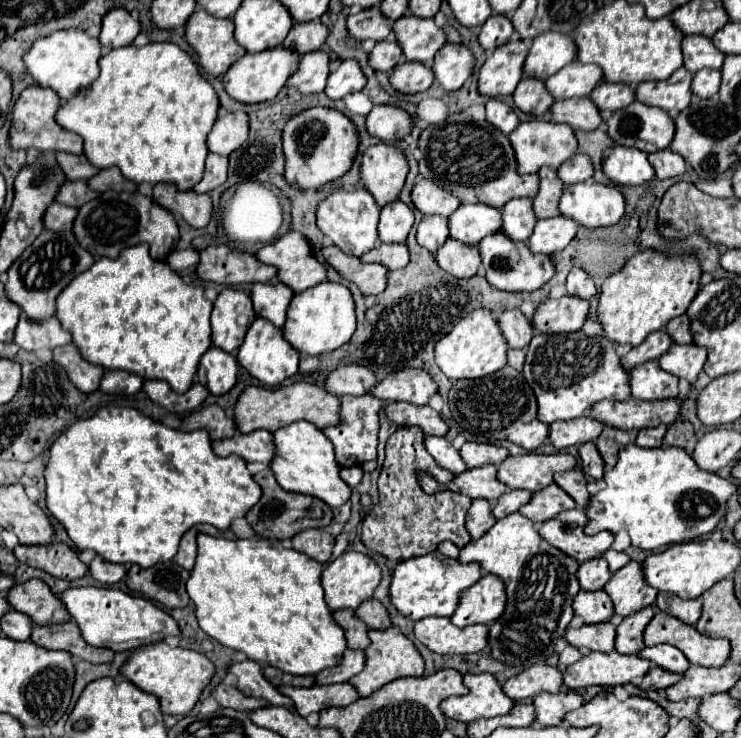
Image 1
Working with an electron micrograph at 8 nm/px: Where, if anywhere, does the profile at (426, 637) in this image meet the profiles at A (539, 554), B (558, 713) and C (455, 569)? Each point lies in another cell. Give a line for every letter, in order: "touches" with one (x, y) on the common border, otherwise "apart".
A: touches (487, 637)
B: apart
C: touches (432, 616)

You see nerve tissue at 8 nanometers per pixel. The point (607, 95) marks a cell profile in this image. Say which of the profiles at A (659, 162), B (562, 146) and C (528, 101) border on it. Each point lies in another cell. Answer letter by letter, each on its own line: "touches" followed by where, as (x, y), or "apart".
A: apart
B: apart
C: apart

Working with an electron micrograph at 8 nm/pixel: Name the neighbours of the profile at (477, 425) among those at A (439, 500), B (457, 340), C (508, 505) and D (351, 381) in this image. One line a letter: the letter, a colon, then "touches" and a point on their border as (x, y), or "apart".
A: apart
B: touches (482, 376)
C: apart
D: apart

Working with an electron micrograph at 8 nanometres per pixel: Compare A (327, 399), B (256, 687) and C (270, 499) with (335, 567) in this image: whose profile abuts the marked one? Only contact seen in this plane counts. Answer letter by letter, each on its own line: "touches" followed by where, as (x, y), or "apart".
A: apart
B: apart
C: apart

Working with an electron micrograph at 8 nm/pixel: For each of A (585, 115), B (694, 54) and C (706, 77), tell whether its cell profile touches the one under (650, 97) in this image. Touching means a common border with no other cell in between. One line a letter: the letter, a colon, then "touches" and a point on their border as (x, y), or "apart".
A: apart
B: touches (687, 70)
C: touches (690, 86)

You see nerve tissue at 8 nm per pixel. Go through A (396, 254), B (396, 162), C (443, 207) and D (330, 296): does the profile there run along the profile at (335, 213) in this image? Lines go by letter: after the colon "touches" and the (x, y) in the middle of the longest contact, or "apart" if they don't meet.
A: touches (368, 250)
B: touches (371, 196)
C: apart
D: apart

